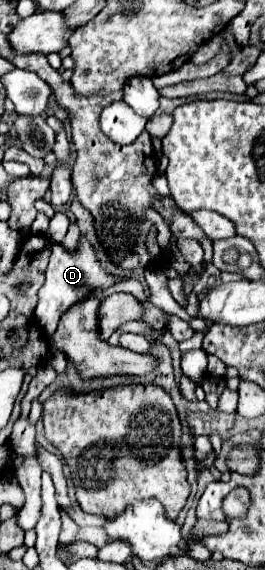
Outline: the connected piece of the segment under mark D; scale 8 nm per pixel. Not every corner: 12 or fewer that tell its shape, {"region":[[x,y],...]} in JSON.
{"region":[[81,239],[53,243],[35,319],[45,335],[61,315],[117,283]]}

